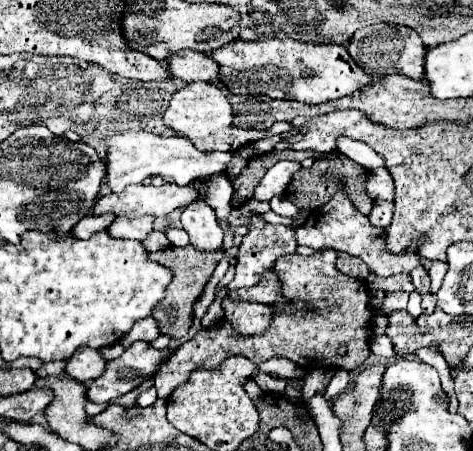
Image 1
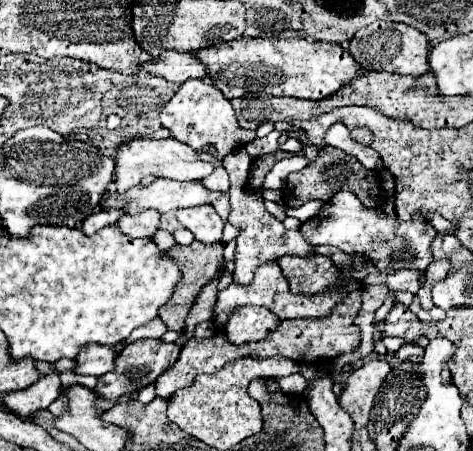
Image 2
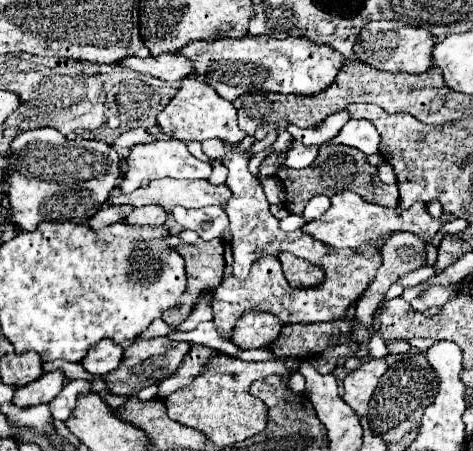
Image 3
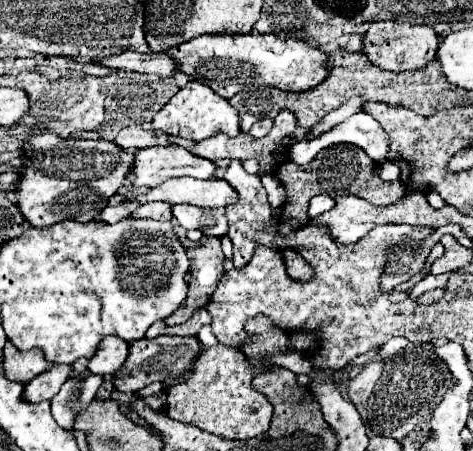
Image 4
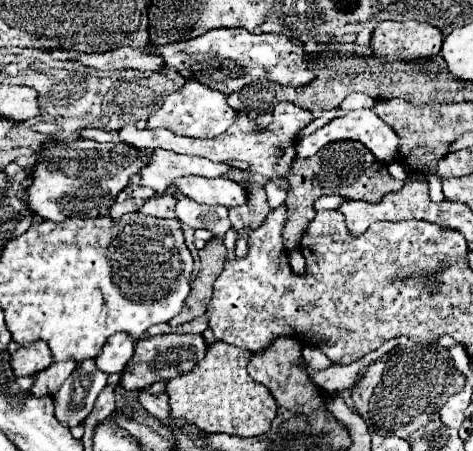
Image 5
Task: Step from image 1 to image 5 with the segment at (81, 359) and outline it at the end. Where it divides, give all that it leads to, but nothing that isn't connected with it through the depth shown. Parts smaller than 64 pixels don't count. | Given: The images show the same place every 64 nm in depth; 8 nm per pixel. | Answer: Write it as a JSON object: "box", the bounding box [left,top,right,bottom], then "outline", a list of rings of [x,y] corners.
{"box":[94,332,136,374],"outline":[[[124,332],[110,336],[106,340],[102,352],[94,358],[96,368],[100,368],[100,372],[104,372],[104,374],[112,374],[112,372],[120,374],[124,370],[124,366],[128,364],[128,360],[132,358],[134,344],[136,344],[136,340],[132,340],[130,336],[124,336]]]}

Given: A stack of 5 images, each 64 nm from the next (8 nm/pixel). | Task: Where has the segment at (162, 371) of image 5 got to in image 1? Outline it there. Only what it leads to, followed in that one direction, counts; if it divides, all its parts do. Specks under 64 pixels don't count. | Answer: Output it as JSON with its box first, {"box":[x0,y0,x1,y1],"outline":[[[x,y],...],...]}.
{"box":[84,342,170,404],"outline":[[[136,342],[136,344],[132,344],[130,348],[126,348],[126,352],[124,352],[120,358],[110,360],[110,362],[106,364],[106,370],[104,370],[102,376],[98,376],[96,380],[84,384],[84,386],[86,386],[86,398],[88,398],[90,402],[96,402],[96,404],[106,404],[106,402],[110,402],[110,400],[114,400],[114,398],[118,398],[118,396],[122,396],[122,394],[134,390],[134,388],[140,386],[144,380],[152,378],[154,372],[156,372],[156,368],[160,368],[160,364],[162,364],[168,356],[170,356],[170,352],[168,352],[166,348],[164,348],[164,350],[154,350],[148,342]]]}

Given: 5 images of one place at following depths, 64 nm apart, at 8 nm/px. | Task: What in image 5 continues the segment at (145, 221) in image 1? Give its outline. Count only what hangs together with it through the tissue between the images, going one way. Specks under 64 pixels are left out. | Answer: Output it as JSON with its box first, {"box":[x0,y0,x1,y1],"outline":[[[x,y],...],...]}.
{"box":[140,196,176,218],"outline":[[[172,196],[148,198],[140,208],[140,212],[154,218],[174,218],[174,206],[176,206],[176,200]]]}

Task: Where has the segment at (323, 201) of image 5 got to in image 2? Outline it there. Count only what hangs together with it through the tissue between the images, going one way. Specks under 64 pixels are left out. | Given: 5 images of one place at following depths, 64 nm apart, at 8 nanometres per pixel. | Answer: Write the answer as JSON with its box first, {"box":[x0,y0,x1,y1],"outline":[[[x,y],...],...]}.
{"box":[276,200,322,222],"outline":[[[278,200],[276,204],[280,204],[280,206],[284,206],[284,212],[286,212],[286,216],[292,216],[292,218],[298,218],[300,222],[306,222],[306,220],[310,220],[320,208],[322,208],[322,204],[320,202],[308,202],[308,204],[304,204],[304,206],[298,206],[298,208],[290,208],[288,204],[284,204],[282,200]]]}

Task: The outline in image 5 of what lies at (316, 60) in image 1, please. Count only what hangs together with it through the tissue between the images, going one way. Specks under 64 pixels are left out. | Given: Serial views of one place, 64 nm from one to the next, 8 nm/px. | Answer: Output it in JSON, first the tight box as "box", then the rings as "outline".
{"box":[152,28,318,94],"outline":[[[220,28],[192,40],[184,40],[180,44],[166,44],[164,48],[152,50],[154,54],[164,58],[166,68],[174,68],[186,80],[196,80],[222,94],[232,94],[246,84],[254,84],[262,78],[296,88],[310,84],[318,76],[314,70],[308,70],[310,58],[302,50],[302,46],[294,44],[282,34],[250,34],[242,28]]]}

